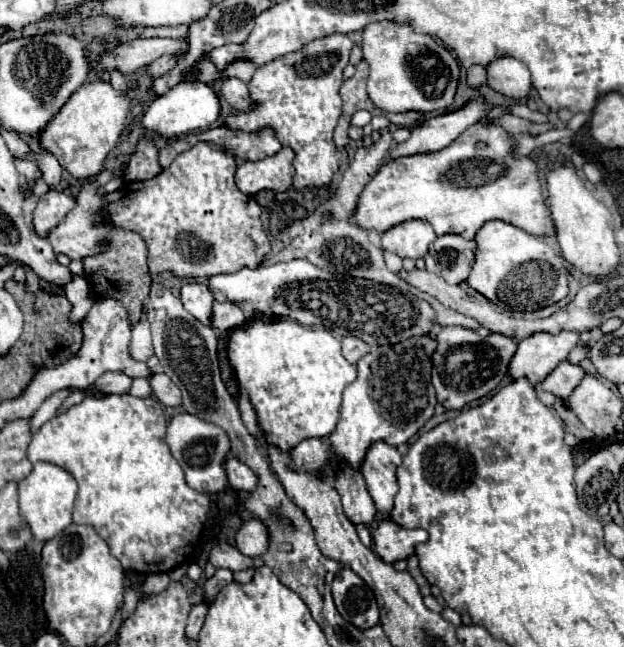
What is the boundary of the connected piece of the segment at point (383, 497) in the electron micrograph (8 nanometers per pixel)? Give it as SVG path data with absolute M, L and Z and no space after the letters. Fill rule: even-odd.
M377 442L369 448L363 462L363 478L377 512L389 516L393 510L393 498L397 494L397 466L401 464L401 454L397 448Z

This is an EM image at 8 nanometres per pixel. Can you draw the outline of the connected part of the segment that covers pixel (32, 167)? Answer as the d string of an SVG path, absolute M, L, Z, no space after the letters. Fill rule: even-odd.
M15 158L15 166L17 166L17 172L21 176L27 178L27 188L31 190L35 186L35 180L41 178L41 170L39 170L39 164L35 160L23 160L23 158Z

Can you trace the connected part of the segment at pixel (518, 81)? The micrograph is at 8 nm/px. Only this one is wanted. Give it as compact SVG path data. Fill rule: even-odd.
M499 56L485 66L489 76L489 86L507 98L525 100L531 90L529 68L513 56Z

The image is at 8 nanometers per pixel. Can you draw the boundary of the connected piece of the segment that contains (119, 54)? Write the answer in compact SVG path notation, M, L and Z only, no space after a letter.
M137 38L127 44L119 44L115 50L109 50L101 56L101 70L119 68L123 74L133 74L135 70L151 64L165 54L185 54L189 50L187 38Z

